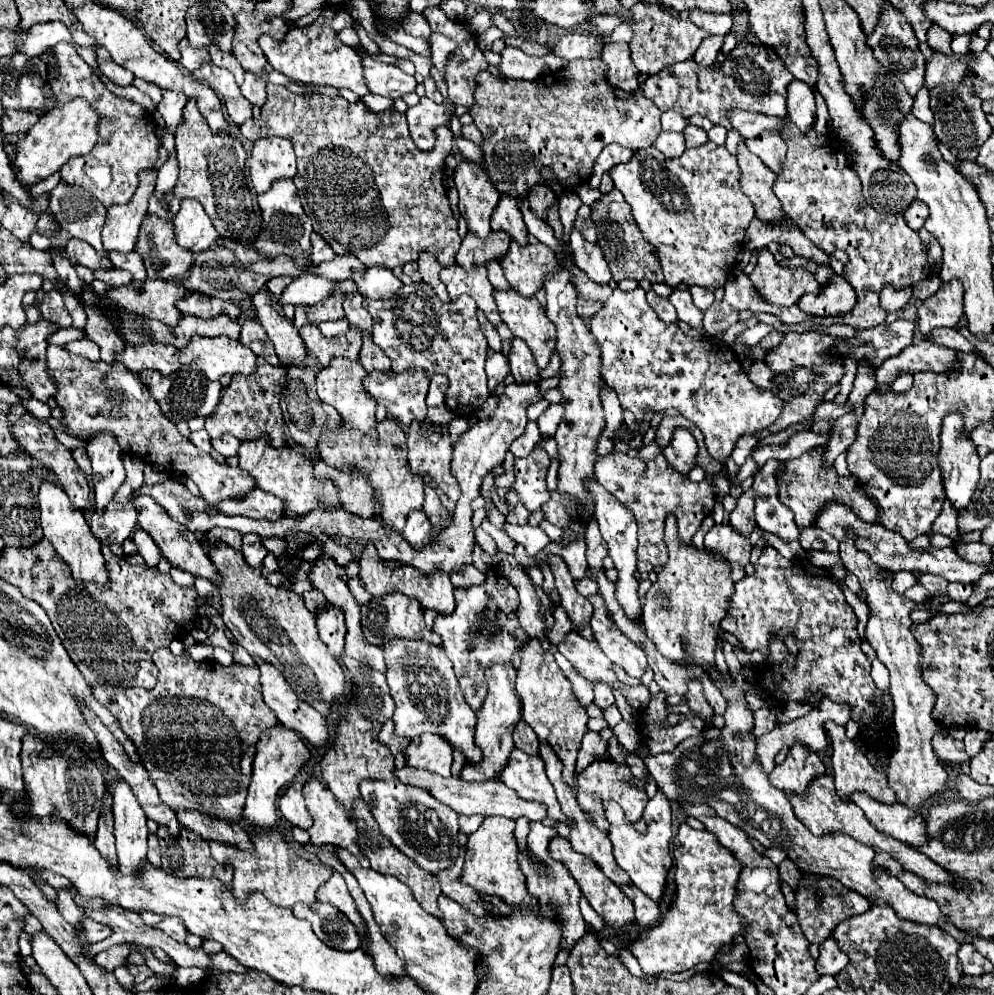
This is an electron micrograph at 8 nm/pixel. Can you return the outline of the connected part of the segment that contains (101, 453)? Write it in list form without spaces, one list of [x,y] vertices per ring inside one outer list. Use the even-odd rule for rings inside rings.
[[[96,434],[86,446],[92,462],[92,484],[96,494],[96,512],[104,512],[106,504],[114,498],[118,488],[124,484],[124,466],[120,460],[122,450],[116,446],[112,434]]]

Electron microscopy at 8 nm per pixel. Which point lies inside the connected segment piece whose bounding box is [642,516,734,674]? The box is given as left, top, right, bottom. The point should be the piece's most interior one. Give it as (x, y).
(682, 611)

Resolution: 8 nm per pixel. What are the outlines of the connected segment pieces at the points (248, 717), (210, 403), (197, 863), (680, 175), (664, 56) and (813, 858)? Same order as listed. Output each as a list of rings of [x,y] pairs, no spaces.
[[[168,646],[156,650],[152,660],[160,668],[156,688],[94,686],[94,696],[120,720],[122,730],[136,744],[144,768],[148,770],[152,784],[158,788],[160,800],[170,810],[196,810],[226,822],[240,822],[240,812],[244,808],[246,790],[252,778],[256,742],[264,730],[274,728],[278,722],[276,714],[272,714],[262,700],[260,670],[240,664],[220,666],[214,660],[196,662],[190,654],[186,654],[186,650],[180,656],[174,656]]]
[[[182,366],[180,372],[170,374],[170,376],[162,376],[156,374],[154,370],[142,370],[140,372],[142,382],[146,384],[148,392],[152,394],[152,398],[158,402],[162,414],[166,418],[170,418],[174,424],[178,422],[188,422],[190,418],[208,418],[208,414],[212,414],[212,410],[216,408],[218,400],[220,400],[220,382],[212,382],[208,378],[204,378],[204,374],[200,374],[198,370],[190,368],[190,366]]]
[[[158,828],[158,840],[162,848],[162,868],[166,874],[174,874],[178,878],[212,878],[216,862],[210,856],[210,846],[204,842],[198,834],[192,834],[192,830],[180,830],[176,838],[172,838],[164,828]]]
[[[714,142],[686,148],[678,158],[664,158],[654,146],[650,146],[638,150],[630,162],[614,166],[610,176],[614,188],[618,188],[624,194],[624,200],[632,206],[632,216],[636,218],[644,238],[656,246],[668,286],[676,288],[680,282],[686,282],[688,286],[704,286],[708,290],[724,286],[744,244],[744,232],[754,218],[754,206],[740,190],[740,168],[736,156]]]
[[[648,2],[634,4],[630,8],[630,20],[624,20],[624,24],[632,28],[632,42],[630,42],[632,62],[636,64],[640,74],[646,74],[646,76],[656,74],[674,62],[692,58],[700,42],[708,36],[706,30],[700,30],[690,20],[674,18],[672,14],[662,10],[658,4],[648,4]]]
[[[748,666],[740,670],[740,674],[734,678],[736,686],[734,688],[726,688],[722,690],[724,698],[728,700],[728,710],[724,714],[726,726],[724,728],[710,728],[698,736],[692,736],[684,742],[680,742],[672,752],[668,754],[656,754],[650,758],[644,758],[650,774],[654,776],[656,784],[664,790],[664,794],[668,796],[668,800],[674,804],[678,800],[688,800],[688,802],[702,802],[708,804],[720,818],[728,820],[730,824],[738,826],[740,830],[744,830],[748,836],[752,836],[754,840],[758,840],[764,848],[780,848],[788,854],[788,858],[796,864],[796,868],[804,874],[818,874],[818,876],[826,876],[826,878],[834,878],[838,880],[842,886],[856,890],[858,894],[866,896],[874,906],[890,906],[898,918],[902,920],[910,920],[910,922],[922,922],[928,926],[940,926],[940,924],[948,924],[946,914],[940,910],[936,900],[930,900],[926,896],[916,896],[912,894],[898,878],[892,878],[888,874],[888,870],[884,870],[884,866],[876,866],[874,858],[876,852],[872,846],[860,844],[854,838],[848,838],[848,834],[832,834],[832,838],[816,838],[814,834],[808,834],[808,828],[796,818],[790,800],[776,790],[774,786],[770,786],[768,776],[760,770],[760,766],[754,762],[754,750],[756,750],[756,742],[754,738],[750,738],[750,730],[754,728],[754,720],[752,720],[752,712],[746,708],[746,692],[752,688],[752,678],[748,678]]]

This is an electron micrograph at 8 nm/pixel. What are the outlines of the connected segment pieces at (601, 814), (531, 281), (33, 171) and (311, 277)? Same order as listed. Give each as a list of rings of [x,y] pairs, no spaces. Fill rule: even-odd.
[[[596,760],[596,762],[592,762],[590,766],[586,766],[578,774],[578,778],[576,778],[578,794],[576,794],[576,798],[578,798],[580,806],[582,806],[582,810],[588,812],[590,820],[594,822],[594,826],[598,830],[602,830],[606,834],[610,830],[610,822],[608,822],[606,810],[604,810],[604,802],[616,802],[616,804],[620,804],[622,810],[624,810],[624,814],[626,814],[626,818],[632,824],[636,824],[642,818],[644,806],[648,802],[648,796],[646,796],[646,792],[642,788],[638,788],[636,784],[632,784],[632,778],[634,776],[630,772],[630,766],[626,762],[618,764],[614,760]]]
[[[510,242],[508,258],[500,266],[510,286],[522,296],[534,296],[544,286],[546,276],[560,272],[556,254],[540,242],[530,246]]]
[[[82,98],[54,106],[48,114],[40,116],[40,120],[28,130],[26,138],[20,138],[18,142],[12,144],[14,146],[12,170],[16,180],[22,186],[34,186],[40,180],[46,180],[48,176],[56,174],[70,158],[86,156],[96,144],[98,138],[96,126],[98,126],[96,112]]]
[[[302,274],[298,278],[294,278],[290,282],[290,286],[284,288],[282,294],[272,294],[266,292],[268,298],[272,300],[272,304],[276,306],[284,306],[284,304],[316,304],[328,296],[334,294],[338,282],[324,278],[324,276],[316,276],[316,274]]]

